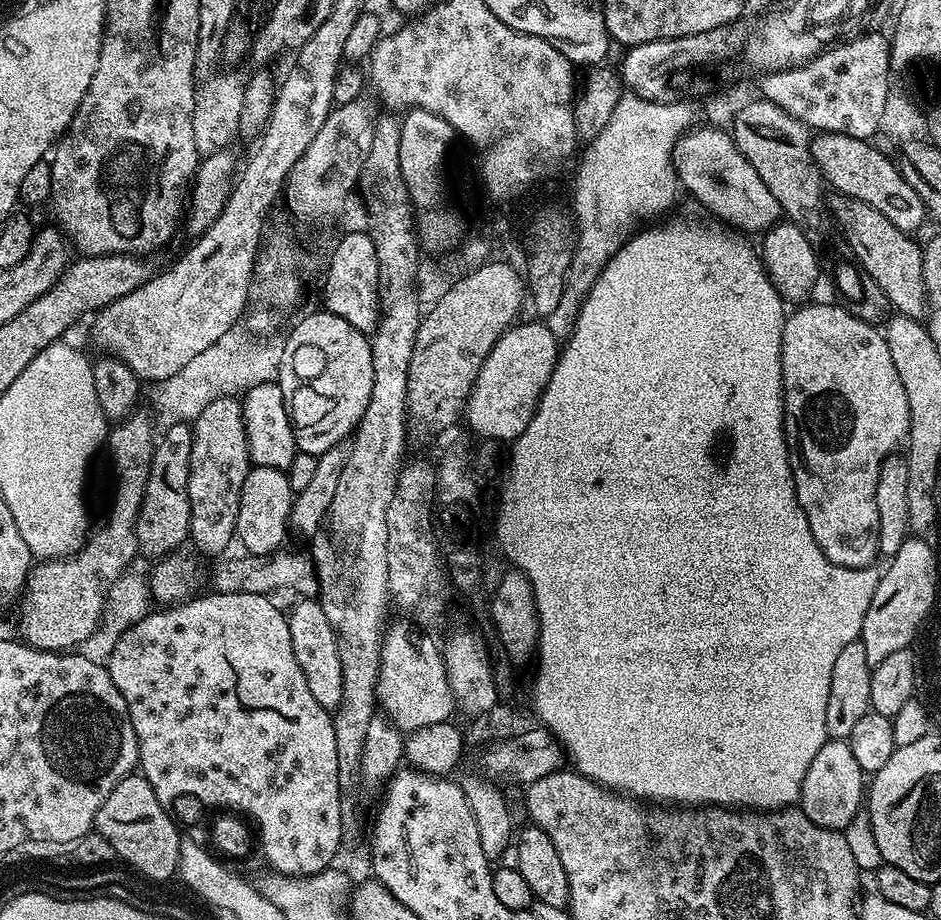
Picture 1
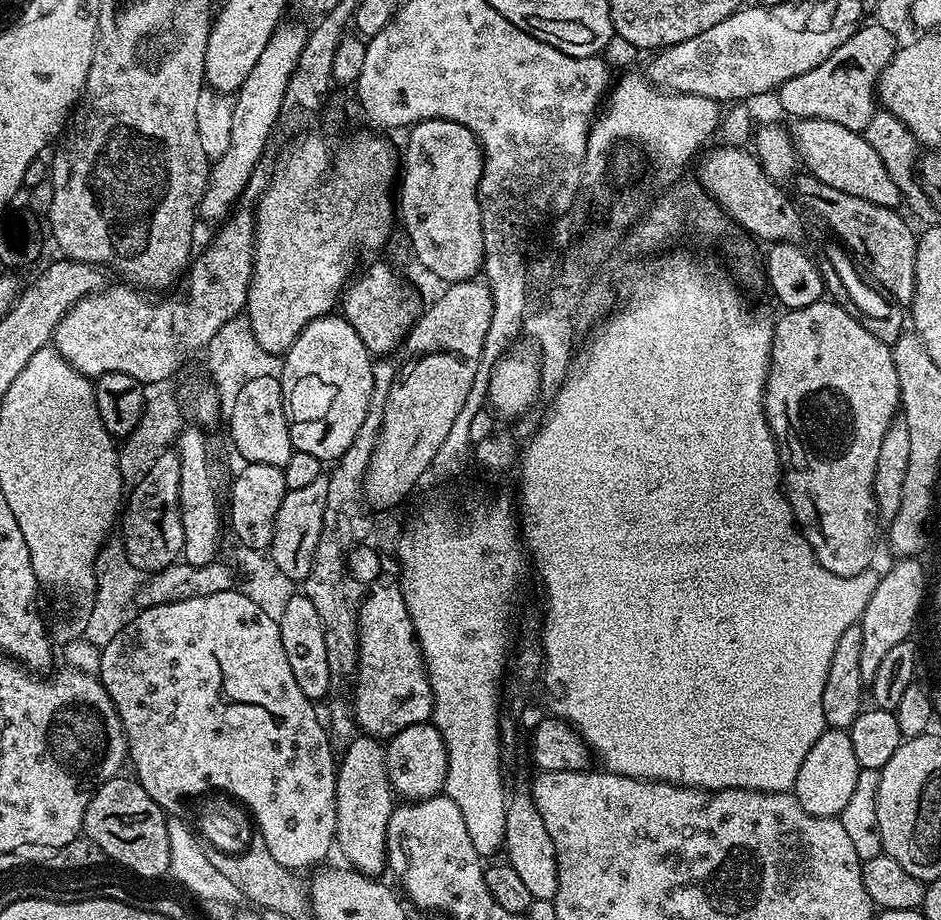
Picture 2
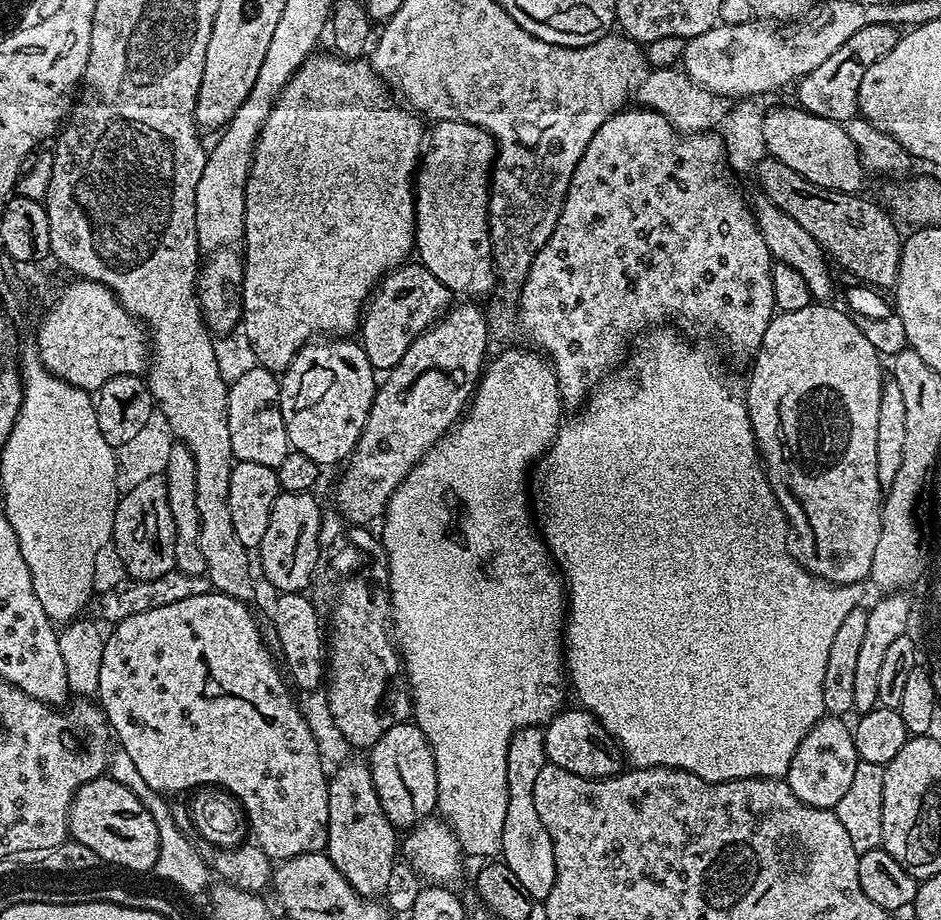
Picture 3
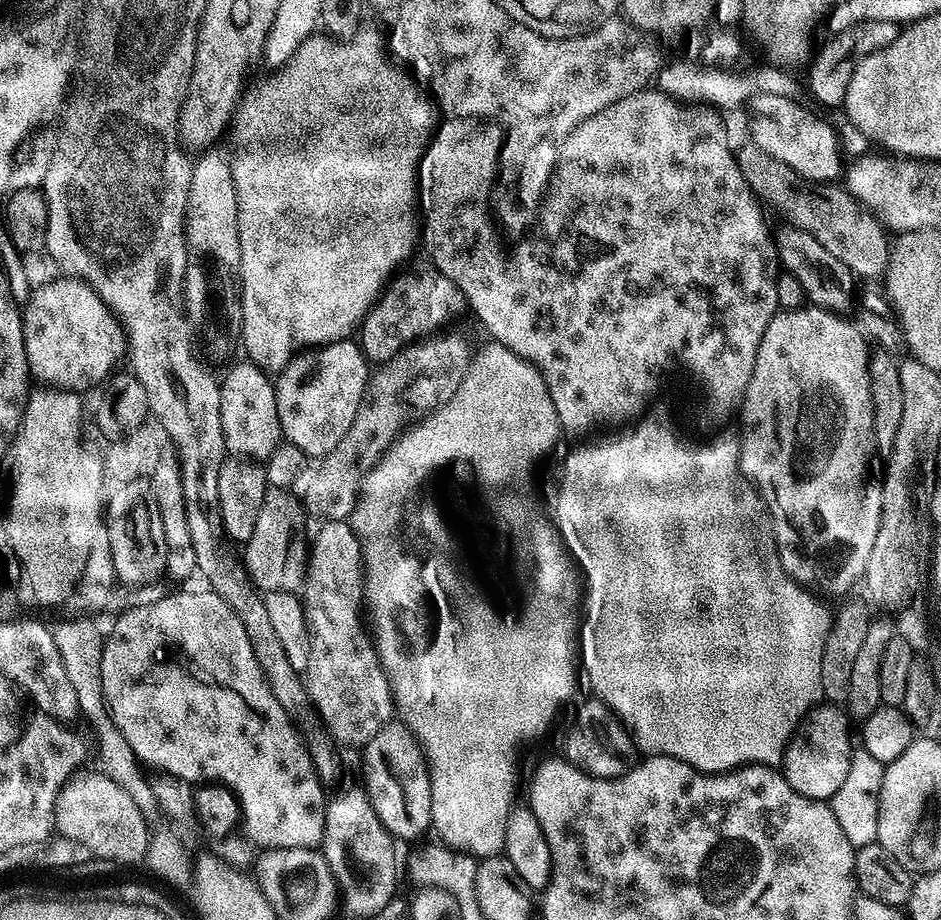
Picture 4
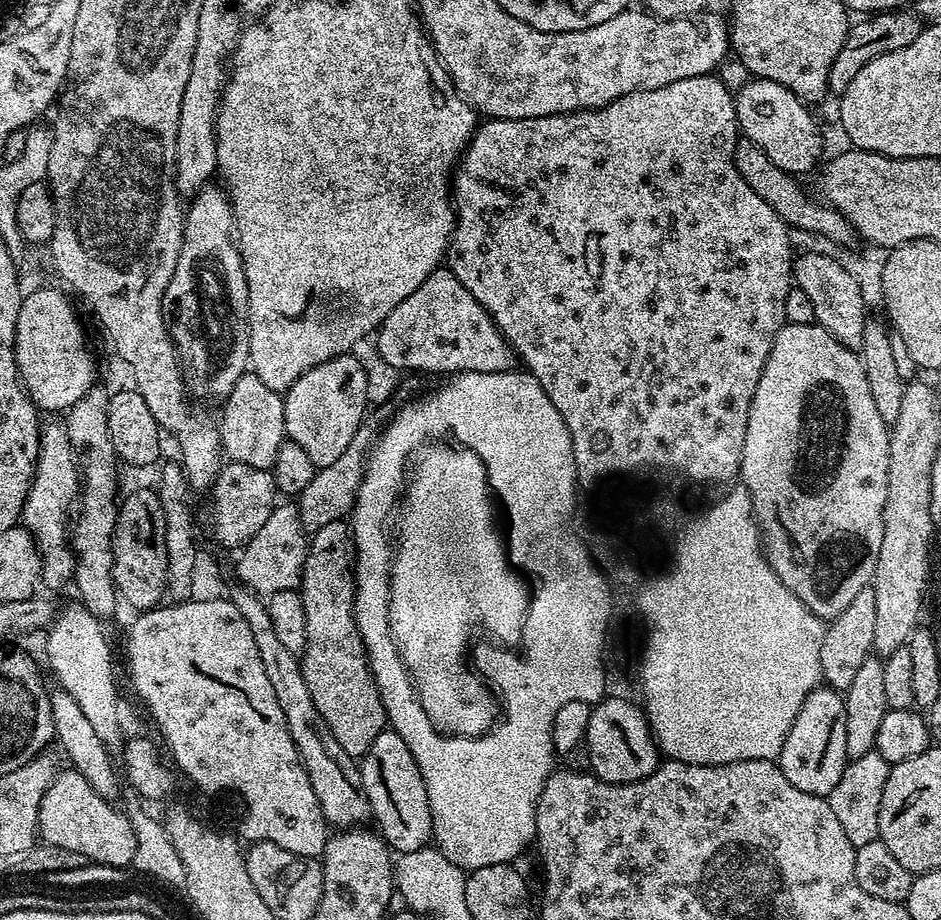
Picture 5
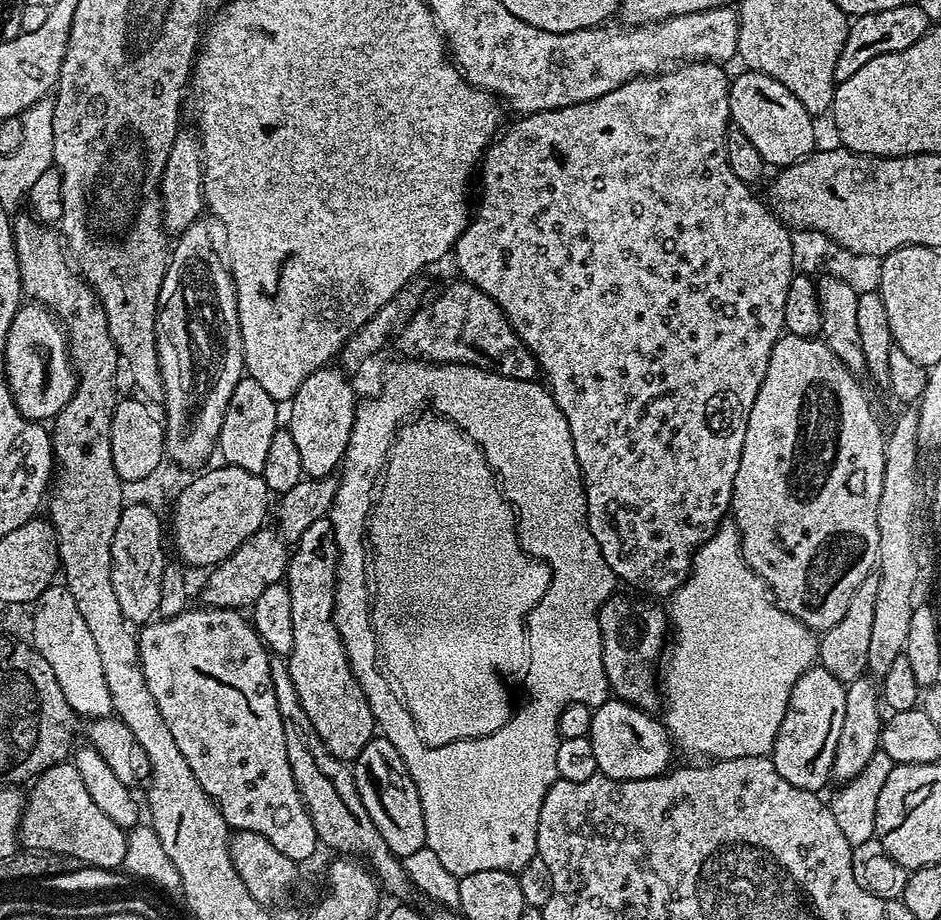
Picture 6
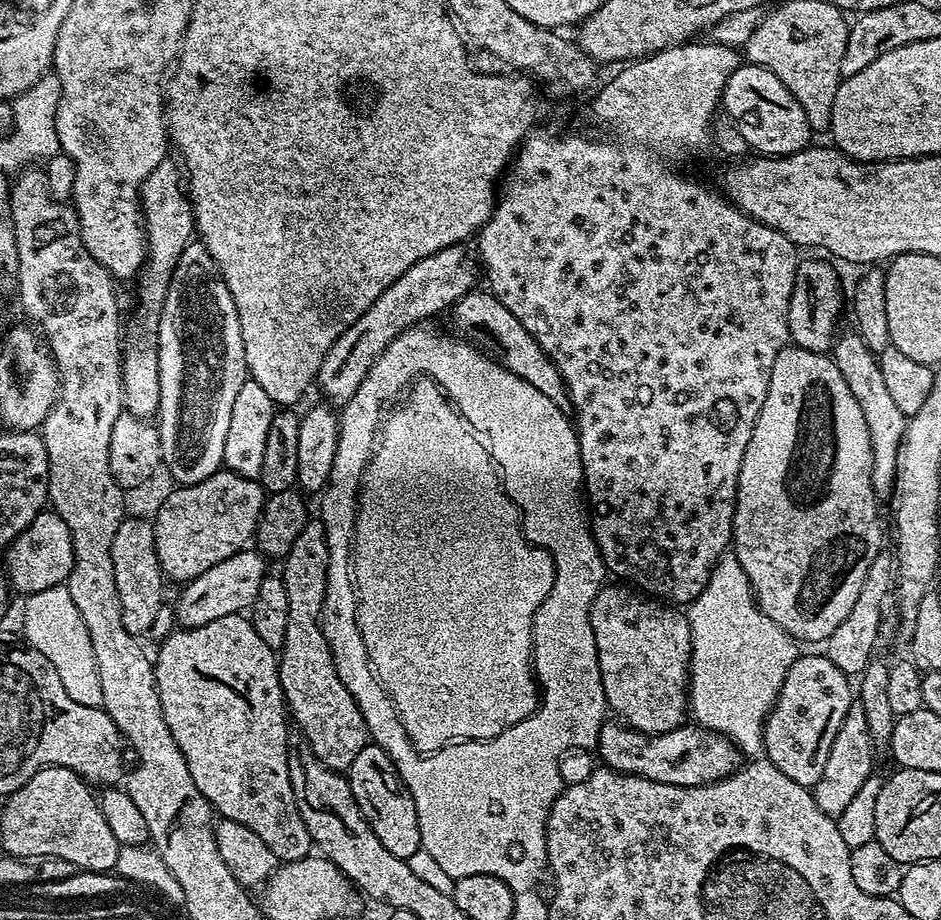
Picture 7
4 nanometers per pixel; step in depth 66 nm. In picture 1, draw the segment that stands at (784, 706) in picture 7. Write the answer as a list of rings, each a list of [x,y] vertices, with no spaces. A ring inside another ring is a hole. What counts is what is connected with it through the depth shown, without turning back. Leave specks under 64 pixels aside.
[[[830,738],[814,754],[814,762],[810,762],[810,770],[806,770],[806,778],[802,782],[798,807],[800,811],[823,828],[844,830],[849,822],[861,811],[866,800],[866,773],[858,766],[854,754],[850,751],[847,739]]]

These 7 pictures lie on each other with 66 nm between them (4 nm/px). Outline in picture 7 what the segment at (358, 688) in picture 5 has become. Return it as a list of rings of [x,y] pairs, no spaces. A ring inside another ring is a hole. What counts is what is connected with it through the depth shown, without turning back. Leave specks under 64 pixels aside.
[[[309,518],[306,526],[302,526],[302,534],[298,534],[298,538],[294,538],[294,546],[290,546],[287,556],[283,557],[284,572],[282,571],[282,579],[286,586],[286,602],[290,602],[290,607],[286,609],[286,638],[282,642],[282,646],[278,649],[278,663],[280,666],[280,685],[284,691],[284,703],[286,705],[287,715],[290,717],[291,723],[295,725],[300,733],[306,738],[306,742],[310,746],[310,750],[316,756],[318,762],[322,762],[332,772],[341,774],[347,773],[350,762],[354,762],[354,758],[358,758],[359,752],[370,743],[368,735],[368,727],[366,726],[366,718],[362,718],[362,710],[358,710],[358,702],[354,702],[354,698],[350,698],[350,690],[346,690],[346,686],[342,686],[342,678],[338,678],[338,670],[334,670],[334,658],[330,654],[330,646],[326,646],[326,638],[322,638],[322,630],[320,629],[320,611],[322,610],[322,598],[326,594],[326,566],[328,565],[328,547],[326,546],[326,530],[324,524],[318,518]]]

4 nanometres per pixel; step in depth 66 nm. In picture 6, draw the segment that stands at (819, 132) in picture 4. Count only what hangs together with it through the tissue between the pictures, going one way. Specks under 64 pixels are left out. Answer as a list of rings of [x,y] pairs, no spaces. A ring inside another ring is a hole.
[[[744,70],[741,73],[728,86],[728,115],[731,123],[754,142],[754,150],[758,150],[765,165],[787,166],[812,155],[816,151],[811,125],[813,117],[806,106],[802,106],[782,82],[761,72]]]

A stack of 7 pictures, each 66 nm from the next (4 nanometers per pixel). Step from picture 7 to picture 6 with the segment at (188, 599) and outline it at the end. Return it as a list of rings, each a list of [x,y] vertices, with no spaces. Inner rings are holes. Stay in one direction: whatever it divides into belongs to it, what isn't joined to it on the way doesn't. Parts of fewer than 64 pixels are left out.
[[[265,526],[255,532],[234,554],[227,556],[220,564],[215,565],[207,573],[208,581],[204,584],[203,603],[210,608],[235,608],[237,610],[247,609],[266,590],[266,586],[274,586],[281,583],[288,575],[288,558],[290,555],[289,545],[280,537],[280,533],[271,527]]]

